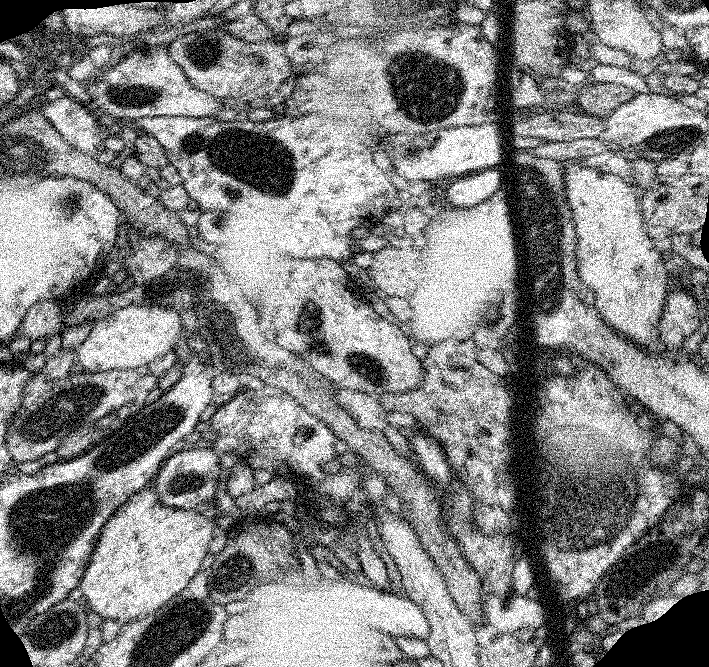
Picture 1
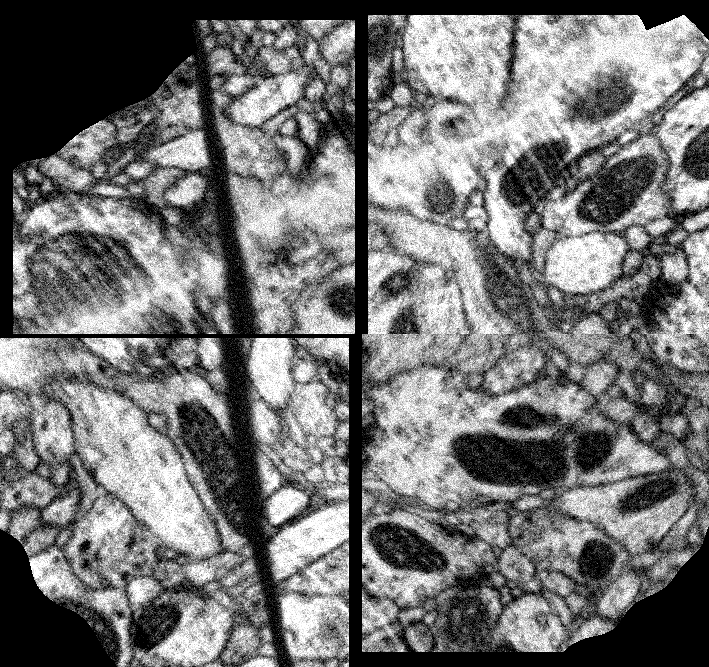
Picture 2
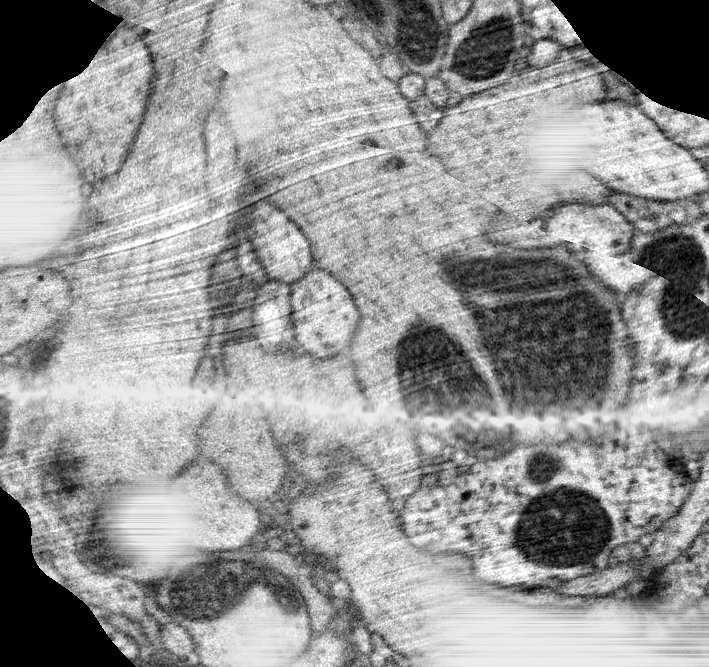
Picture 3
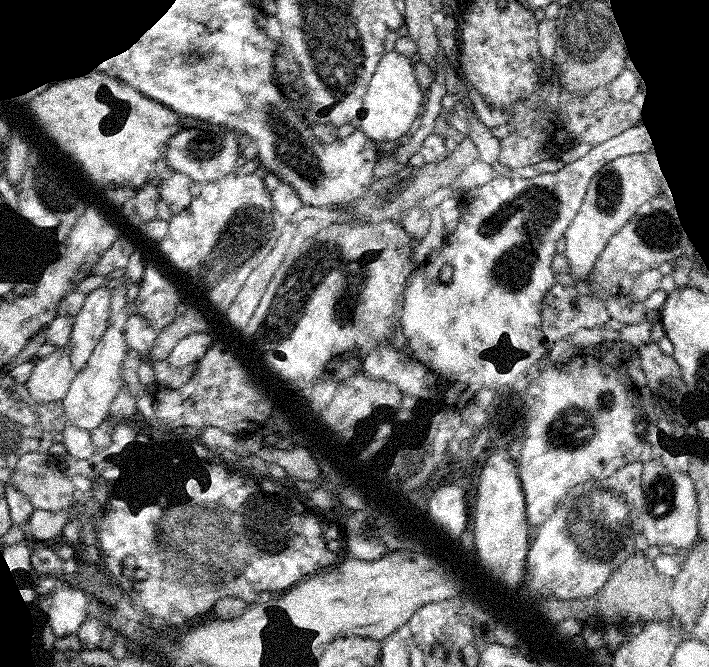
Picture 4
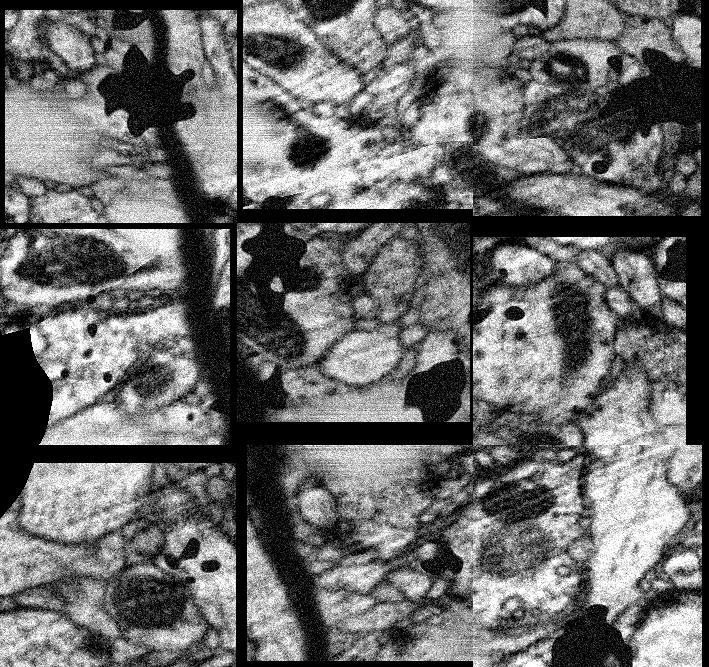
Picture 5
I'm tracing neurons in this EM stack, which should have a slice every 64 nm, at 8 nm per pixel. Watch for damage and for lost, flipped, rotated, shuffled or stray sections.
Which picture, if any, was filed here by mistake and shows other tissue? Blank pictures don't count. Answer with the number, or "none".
3

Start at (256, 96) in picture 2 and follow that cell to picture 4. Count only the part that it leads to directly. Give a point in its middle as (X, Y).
(89, 329)

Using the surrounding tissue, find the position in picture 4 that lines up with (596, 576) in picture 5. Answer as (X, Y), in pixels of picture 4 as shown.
(196, 630)

